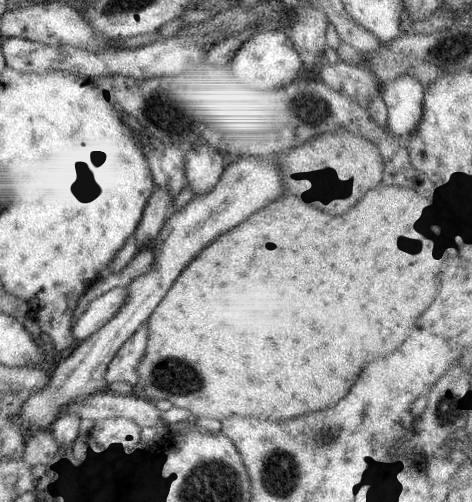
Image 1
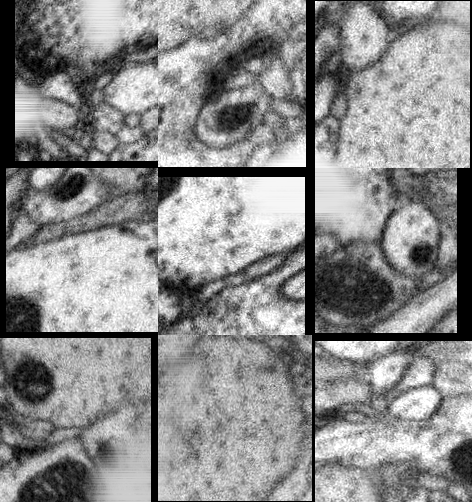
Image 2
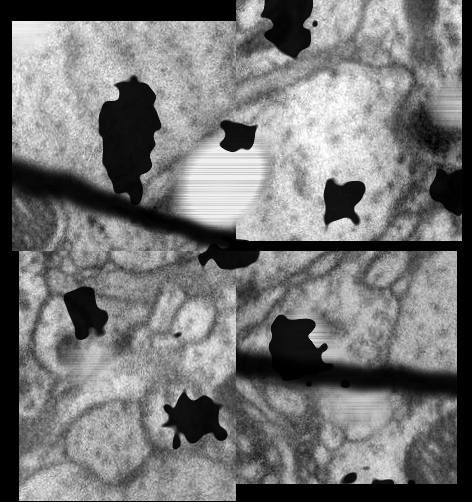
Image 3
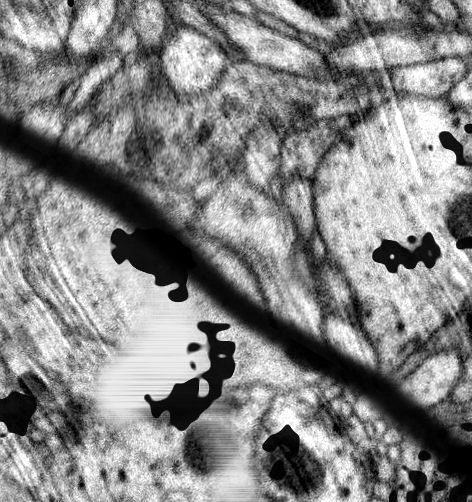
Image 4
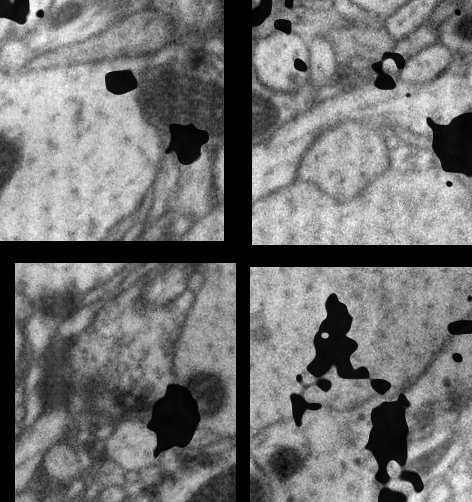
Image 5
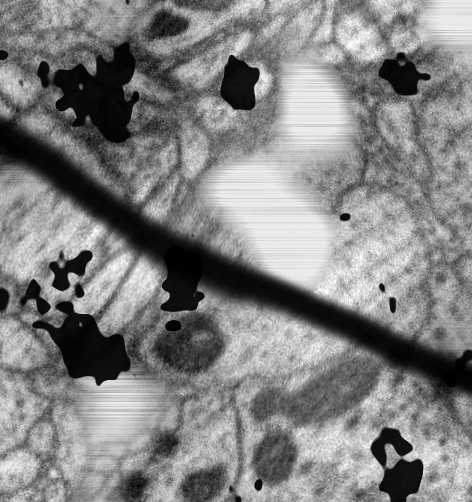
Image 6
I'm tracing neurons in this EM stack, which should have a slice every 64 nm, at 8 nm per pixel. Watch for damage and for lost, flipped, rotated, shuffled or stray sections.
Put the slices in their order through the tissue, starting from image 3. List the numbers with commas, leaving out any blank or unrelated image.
3, 2, 5, 1, 4, 6

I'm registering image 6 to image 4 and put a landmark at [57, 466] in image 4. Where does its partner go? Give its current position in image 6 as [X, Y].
[465, 456]

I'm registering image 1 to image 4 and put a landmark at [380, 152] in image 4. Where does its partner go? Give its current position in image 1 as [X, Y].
[75, 133]

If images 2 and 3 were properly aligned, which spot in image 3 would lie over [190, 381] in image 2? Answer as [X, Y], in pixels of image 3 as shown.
[138, 494]

